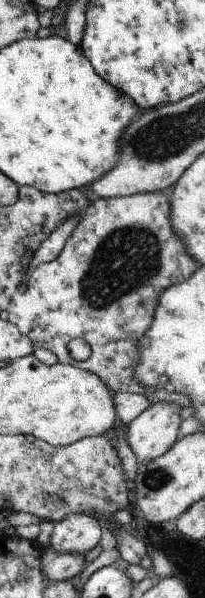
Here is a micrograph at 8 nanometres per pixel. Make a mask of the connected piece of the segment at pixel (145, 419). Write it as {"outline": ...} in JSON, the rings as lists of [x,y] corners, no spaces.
{"outline":[[[159,401],[129,423],[128,444],[139,462],[160,457],[176,444],[181,408],[174,402]]]}

